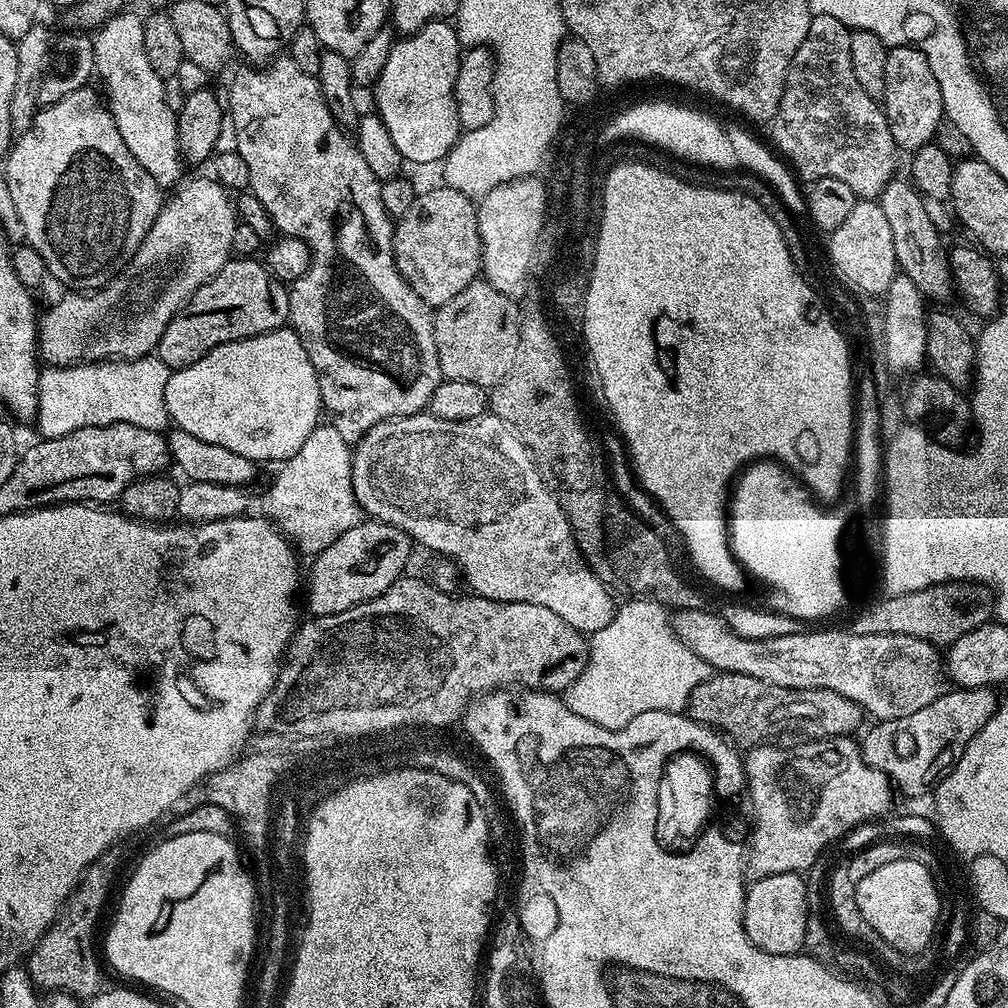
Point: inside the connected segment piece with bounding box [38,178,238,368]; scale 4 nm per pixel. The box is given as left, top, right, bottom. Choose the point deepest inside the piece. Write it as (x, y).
(124, 320)

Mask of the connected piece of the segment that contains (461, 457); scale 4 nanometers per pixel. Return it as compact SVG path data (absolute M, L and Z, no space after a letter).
M431 414L418 416L400 416L396 420L384 420L378 426L374 426L355 445L352 453L352 476L354 494L361 504L363 511L373 520L381 520L383 524L392 524L402 529L407 536L412 537L417 545L429 548L432 552L441 552L441 557L451 558L458 565L459 571L468 579L468 584L473 593L485 596L491 600L505 600L506 602L534 602L538 606L546 606L558 614L574 630L585 634L591 634L602 630L616 615L617 601L612 601L613 593L608 585L604 584L596 573L588 567L588 561L580 555L580 548L576 544L576 538L572 531L572 524L568 520L568 513L562 510L562 506L556 501L556 496L549 488L545 488L540 471L536 469L536 461L532 459L531 452L520 441L516 431L505 422L503 418L495 414L485 414L473 420L459 420L450 422Z

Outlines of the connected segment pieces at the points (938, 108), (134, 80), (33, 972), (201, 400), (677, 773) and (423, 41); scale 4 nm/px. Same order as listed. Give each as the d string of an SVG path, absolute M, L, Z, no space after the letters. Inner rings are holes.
M915 46L889 47L884 81L886 90L882 107L897 149L904 151L905 148L905 153L911 154L933 143L938 126L946 117L942 106L942 90L938 90L938 78L934 78L934 70L930 70L926 54L922 54Z
M125 10L117 16L111 16L106 23L95 29L92 45L96 63L95 75L98 80L100 76L101 82L104 83L102 92L106 97L106 107L118 126L118 134L122 134L122 142L126 142L126 150L134 154L134 158L152 175L154 182L159 184L161 189L168 190L179 185L182 180L180 177L182 160L178 155L177 113L168 105L168 92L164 89L165 77L154 74L154 66L150 66L150 58L146 58L144 20L136 17L132 10Z
M109 850L100 855L84 872L84 877L76 883L56 921L46 930L42 939L32 947L26 957L26 969L37 989L48 988L49 993L68 992L77 998L91 998L101 991L100 964L98 959L98 932L100 915L120 864L119 851Z
M291 326L219 344L198 358L198 362L175 369L166 382L166 410L169 421L186 430L186 434L194 434L194 438L202 438L202 442L214 442L214 446L226 446L226 450L234 450L234 454L242 454L242 458L257 462L288 460L298 453L310 432L322 420L316 371L306 346L302 346L300 335Z
M677 748L664 757L656 776L656 820L652 820L652 840L656 840L656 848L664 852L664 856L682 858L698 854L704 836L710 834L712 828L721 823L727 824L732 818L732 798L720 791L719 775L714 754L703 753L692 748Z
M435 20L422 30L397 39L390 58L386 58L386 66L382 66L382 74L376 79L375 111L386 122L394 146L398 146L409 165L443 161L462 135L454 98L461 51L455 27Z

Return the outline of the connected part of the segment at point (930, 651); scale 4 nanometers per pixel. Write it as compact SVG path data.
M681 608L674 616L674 631L680 640L690 646L690 650L694 650L694 654L698 654L698 658L702 658L704 662L709 664L716 672L733 672L734 674L750 674L750 678L762 678L762 682L774 682L774 686L786 686L787 688L829 688L838 694L842 694L842 698L850 698L856 704L864 709L869 717L875 718L877 721L893 720L894 718L906 718L906 714L914 714L917 710L922 710L922 706L930 706L930 702L934 702L934 698L938 698L941 692L946 688L946 664L938 653L937 645L927 644L924 648L820 648L822 642L826 642L826 630L807 630L798 634L786 634L784 637L770 637L763 640L762 638L744 638L734 632L724 619L723 615L708 612L704 608Z

